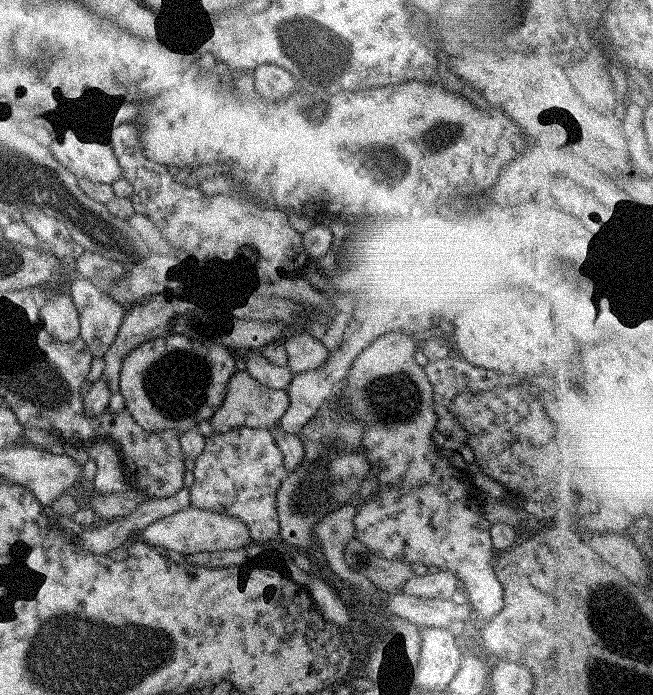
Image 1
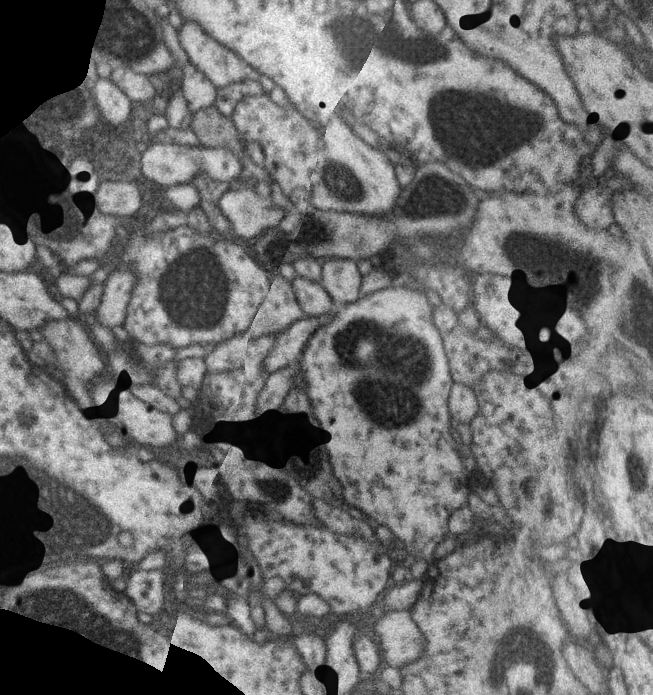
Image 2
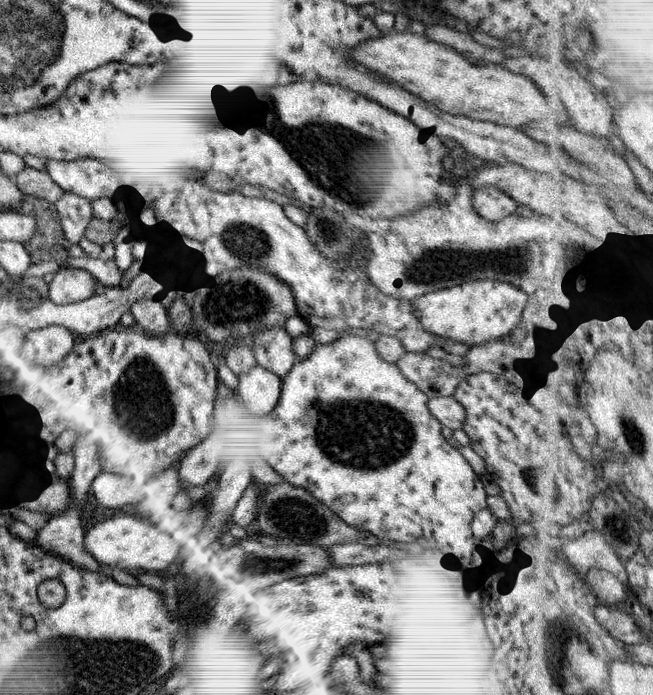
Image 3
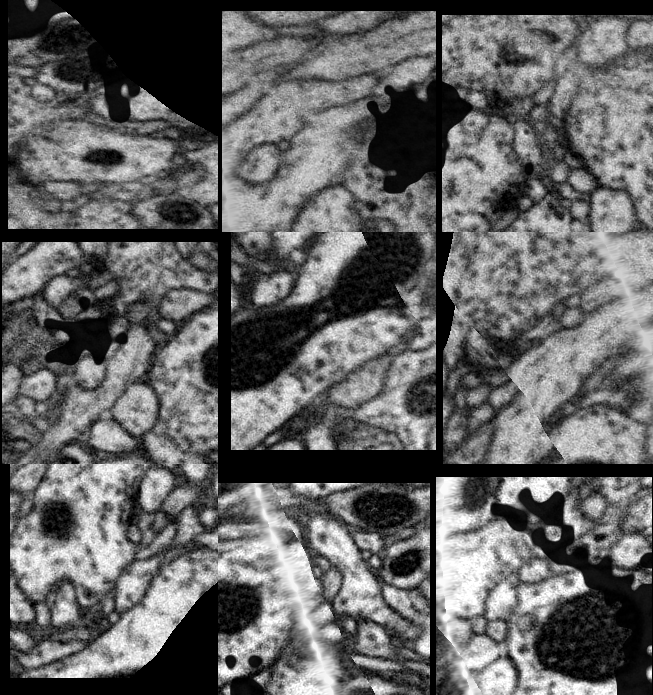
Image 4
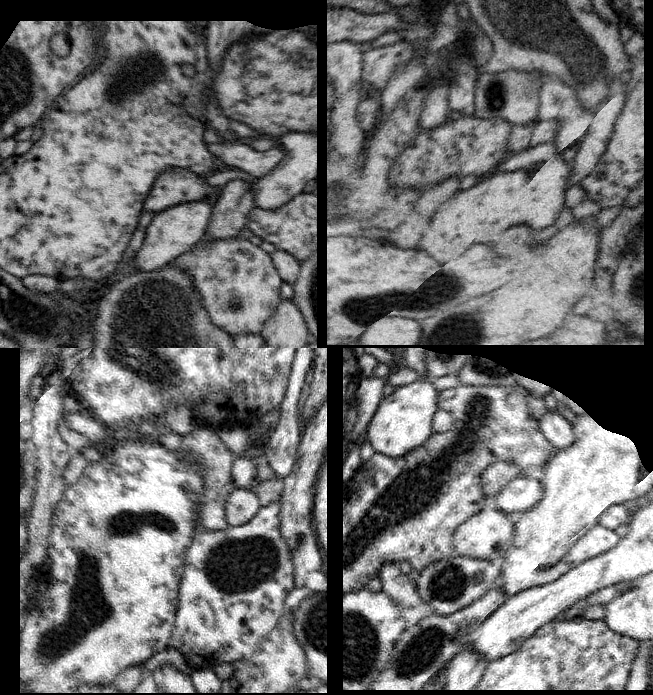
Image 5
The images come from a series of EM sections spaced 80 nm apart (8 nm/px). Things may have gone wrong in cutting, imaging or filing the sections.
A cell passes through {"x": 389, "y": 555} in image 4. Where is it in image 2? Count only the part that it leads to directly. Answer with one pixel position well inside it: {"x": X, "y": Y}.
{"x": 269, "y": 485}

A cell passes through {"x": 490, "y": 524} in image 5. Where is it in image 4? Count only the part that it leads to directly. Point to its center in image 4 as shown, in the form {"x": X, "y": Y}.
{"x": 136, "y": 411}

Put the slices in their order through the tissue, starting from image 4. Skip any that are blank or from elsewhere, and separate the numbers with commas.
4, 3, 2, 1, 5

